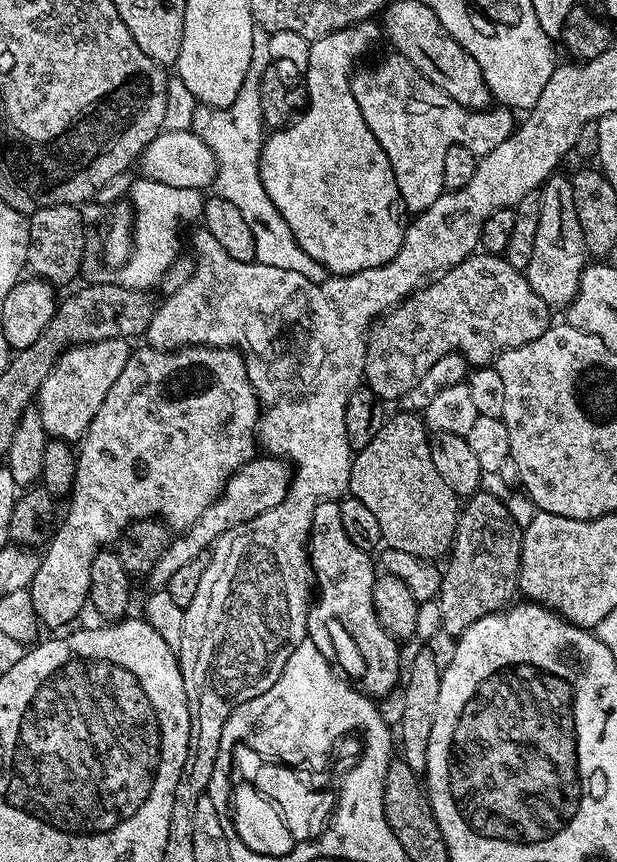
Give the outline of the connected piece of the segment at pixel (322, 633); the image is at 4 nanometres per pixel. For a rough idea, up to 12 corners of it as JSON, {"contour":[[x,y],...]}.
{"contour":[[314,510],[318,591],[307,639],[373,698],[402,680],[396,637],[374,610],[377,569],[342,530]]}

